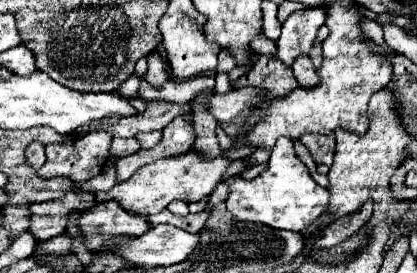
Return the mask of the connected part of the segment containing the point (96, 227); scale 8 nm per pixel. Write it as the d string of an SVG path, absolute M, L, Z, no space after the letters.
M114 200L98 202L82 212L78 226L90 252L102 252L110 236L140 236L150 230L148 216L132 214Z

